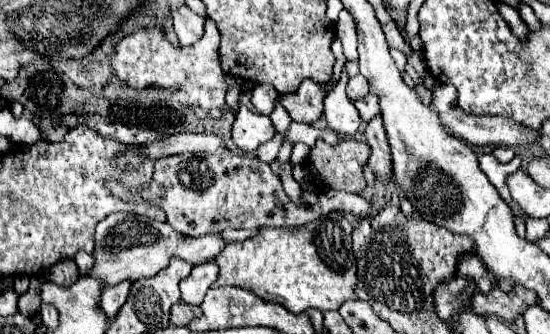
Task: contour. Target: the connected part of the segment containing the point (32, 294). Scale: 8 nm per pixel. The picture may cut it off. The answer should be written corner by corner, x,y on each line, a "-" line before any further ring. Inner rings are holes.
32,279
28,291
18,297
18,311
20,311
22,315
26,315
26,317
30,317
30,315
34,315
36,311
40,311
38,285
40,285
40,281
38,281
38,279

